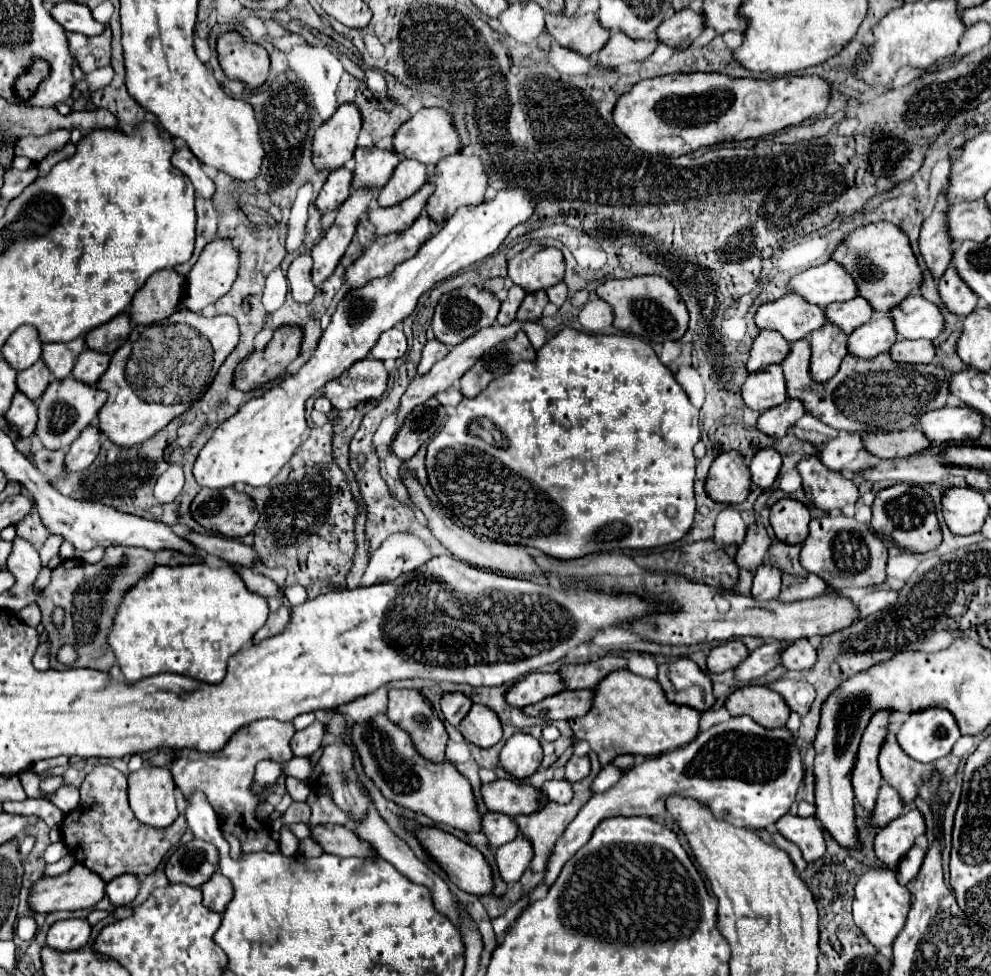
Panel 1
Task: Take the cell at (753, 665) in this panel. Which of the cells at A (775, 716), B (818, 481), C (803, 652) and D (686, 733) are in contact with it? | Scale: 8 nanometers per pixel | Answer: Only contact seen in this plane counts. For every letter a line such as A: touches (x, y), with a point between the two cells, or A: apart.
A: touches (746, 683)
B: apart
C: touches (779, 651)
D: apart

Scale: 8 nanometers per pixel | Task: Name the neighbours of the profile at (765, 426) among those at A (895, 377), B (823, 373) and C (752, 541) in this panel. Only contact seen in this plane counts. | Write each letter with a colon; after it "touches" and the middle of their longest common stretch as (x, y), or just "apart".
A: touches (800, 401)
B: apart
C: apart

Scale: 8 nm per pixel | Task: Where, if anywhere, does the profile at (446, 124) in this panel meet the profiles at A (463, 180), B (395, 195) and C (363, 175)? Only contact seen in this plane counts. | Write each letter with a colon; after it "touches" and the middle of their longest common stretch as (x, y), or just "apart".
A: touches (445, 156)
B: touches (417, 160)
C: touches (398, 152)

